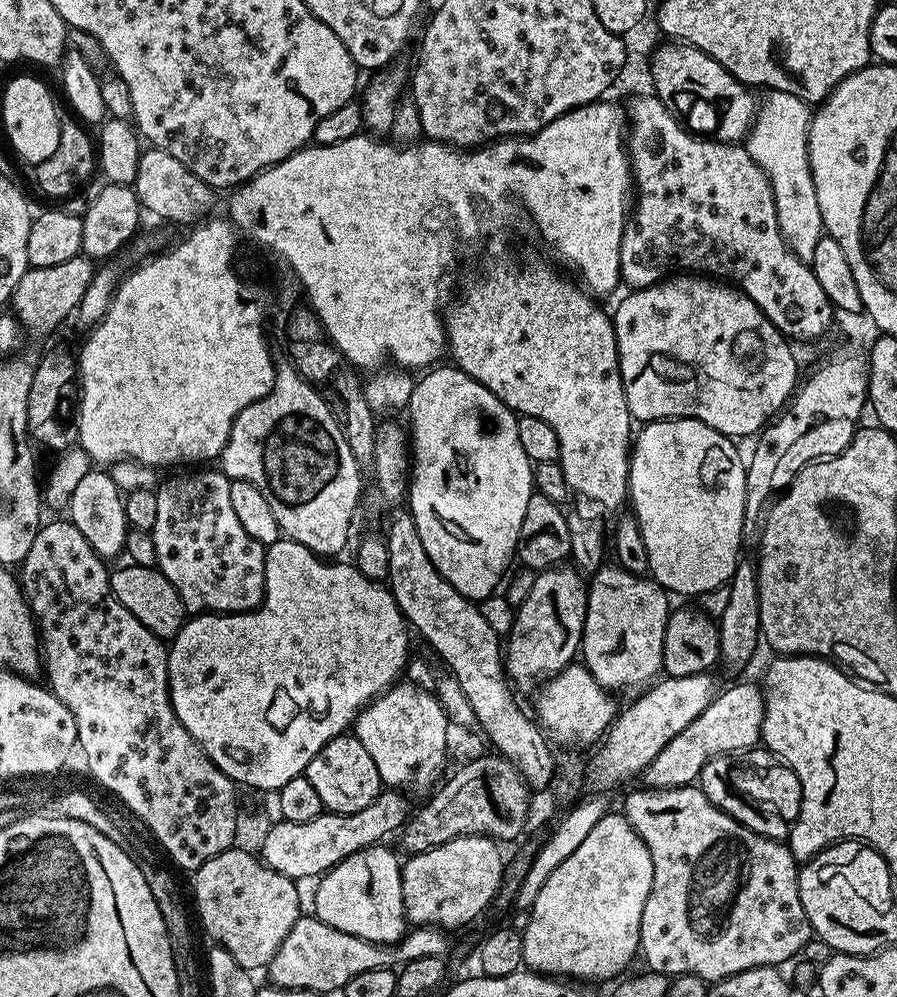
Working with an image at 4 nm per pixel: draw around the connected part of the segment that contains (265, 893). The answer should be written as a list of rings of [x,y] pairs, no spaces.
[[[240,846],[228,848],[222,854],[210,858],[198,869],[191,873],[192,892],[196,895],[196,912],[200,915],[200,924],[213,936],[215,943],[225,948],[238,966],[249,970],[267,969],[274,958],[278,946],[290,934],[294,922],[300,919],[300,892],[297,881],[286,878],[274,870],[270,870],[260,859],[259,855],[243,852]]]

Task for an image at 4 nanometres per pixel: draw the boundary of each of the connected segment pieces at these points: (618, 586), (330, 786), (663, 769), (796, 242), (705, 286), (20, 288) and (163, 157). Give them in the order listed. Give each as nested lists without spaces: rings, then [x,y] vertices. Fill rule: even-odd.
[[[612,562],[590,576],[587,590],[588,609],[579,650],[584,667],[609,690],[648,688],[664,667],[662,642],[670,615],[669,593],[647,575],[630,573]]]
[[[354,734],[339,736],[322,746],[322,750],[318,750],[318,754],[308,763],[306,775],[310,786],[314,786],[318,798],[322,798],[325,809],[329,812],[354,814],[358,810],[366,810],[366,806],[370,806],[370,802],[374,802],[374,798],[382,791],[378,766],[374,766],[374,758],[370,758],[366,746],[362,746],[362,742],[358,742]]]
[[[759,683],[756,684],[732,684],[726,689],[724,692],[720,693],[720,691],[713,697],[710,706],[706,708],[692,722],[689,726],[686,726],[685,730],[682,730],[681,734],[678,734],[676,738],[672,738],[670,742],[667,744],[666,748],[662,750],[661,754],[658,754],[658,757],[654,758],[654,762],[651,763],[645,772],[642,774],[643,783],[647,787],[652,788],[680,788],[687,787],[693,785],[701,774],[701,770],[705,768],[706,762],[710,760],[712,757],[721,756],[721,755],[731,755],[733,752],[746,752],[749,748],[757,747],[761,743],[760,735],[762,734],[762,722],[764,721],[764,693],[762,691],[761,685]]]
[[[769,91],[765,96],[768,97],[761,99],[756,109],[756,118],[746,137],[746,147],[750,158],[754,158],[754,162],[758,162],[761,170],[767,173],[772,156],[776,156],[776,160],[784,160],[784,156],[792,152],[792,188],[788,188],[788,192],[774,192],[774,206],[778,214],[778,226],[788,249],[798,259],[811,262],[814,246],[818,246],[821,236],[825,235],[822,210],[818,210],[818,194],[814,190],[808,157],[808,131],[814,112],[808,103],[794,94]],[[784,140],[792,140],[792,148],[784,148]],[[764,144],[768,144],[768,148],[764,148]]]
[[[672,274],[661,280],[659,284],[652,284],[649,288],[637,288],[627,294],[629,296],[617,306],[616,312],[614,311],[612,325],[618,346],[618,370],[622,374],[622,390],[626,394],[626,406],[630,410],[633,421],[697,420],[706,422],[706,426],[718,430],[723,436],[729,438],[752,435],[755,437],[761,431],[759,428],[764,423],[765,427],[792,399],[798,387],[796,356],[792,353],[793,345],[787,336],[783,336],[774,327],[770,318],[766,318],[764,311],[739,288],[704,274]]]
[[[83,254],[70,258],[70,262],[61,262],[59,266],[29,267],[28,272],[22,274],[22,282],[18,282],[10,301],[11,311],[21,328],[36,336],[54,331],[67,316],[75,313],[97,271],[97,265]]]
[[[148,148],[141,153],[134,187],[140,205],[147,213],[149,211],[158,218],[176,224],[195,225],[211,215],[216,204],[215,189],[186,169],[178,158],[160,149]]]

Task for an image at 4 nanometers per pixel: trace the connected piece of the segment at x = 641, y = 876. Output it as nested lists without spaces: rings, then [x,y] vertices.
[[[607,814],[594,826],[578,850],[546,878],[536,899],[531,901],[530,922],[522,931],[524,964],[537,974],[553,978],[615,981],[621,975],[619,972],[632,959],[637,959],[642,910],[646,898],[650,898],[653,882],[654,862],[644,840],[628,825],[627,816]]]

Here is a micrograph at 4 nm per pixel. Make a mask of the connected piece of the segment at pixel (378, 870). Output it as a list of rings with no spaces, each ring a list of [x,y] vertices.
[[[384,847],[358,850],[358,854],[350,854],[350,858],[335,864],[319,877],[320,885],[311,908],[317,920],[326,922],[326,926],[334,926],[334,930],[342,930],[342,934],[354,934],[375,944],[394,945],[403,938],[406,917],[400,873],[402,860]]]

